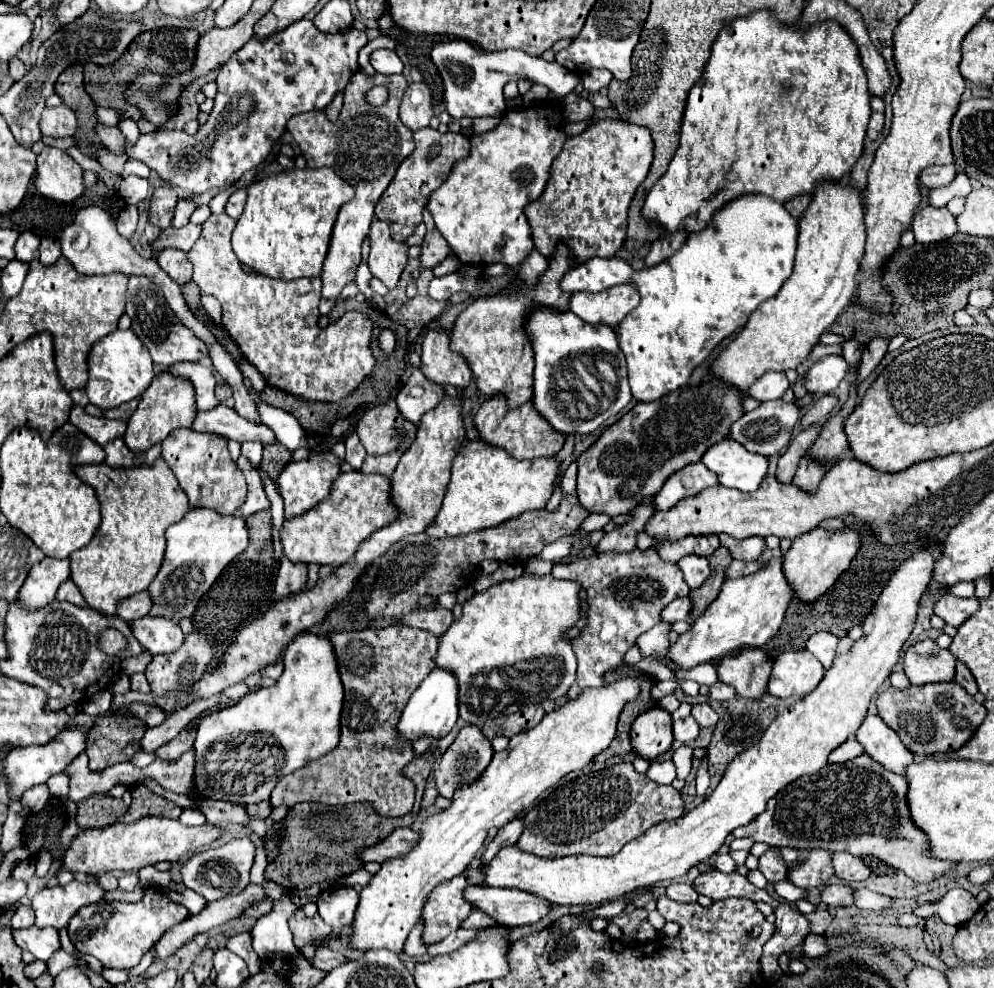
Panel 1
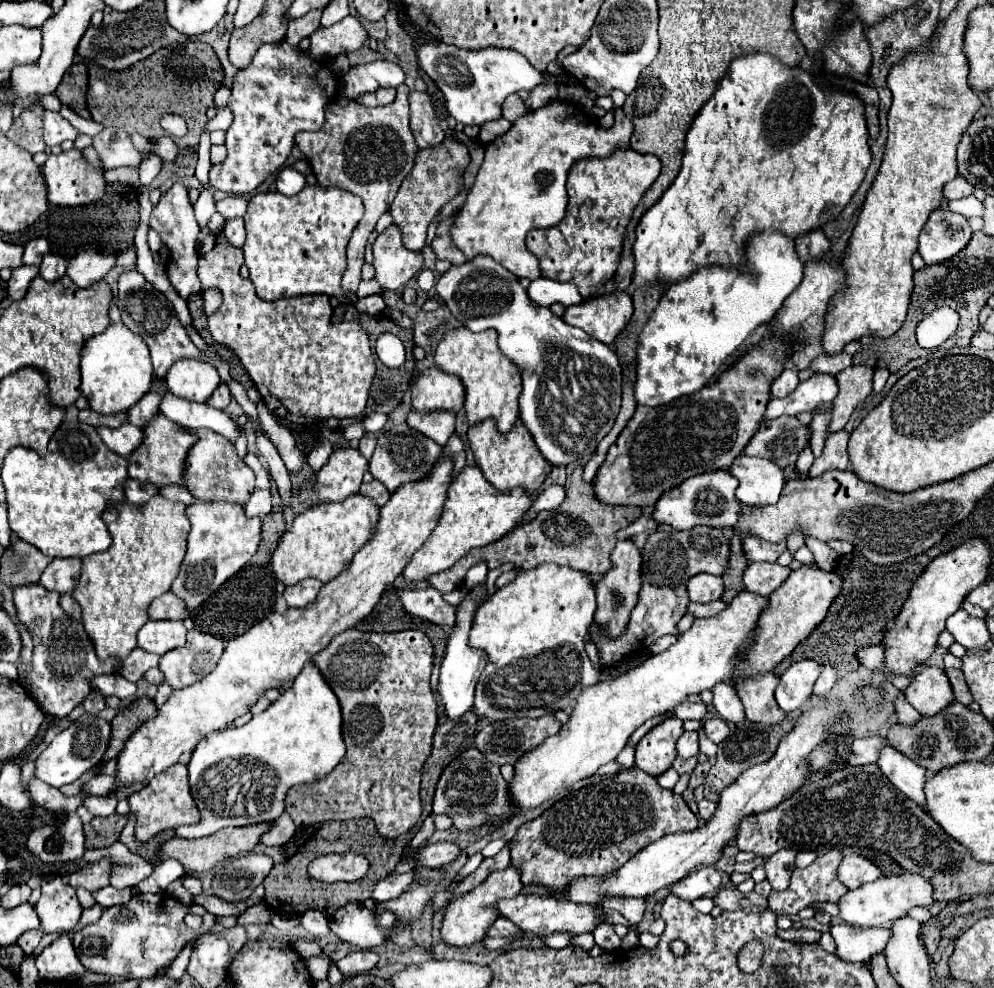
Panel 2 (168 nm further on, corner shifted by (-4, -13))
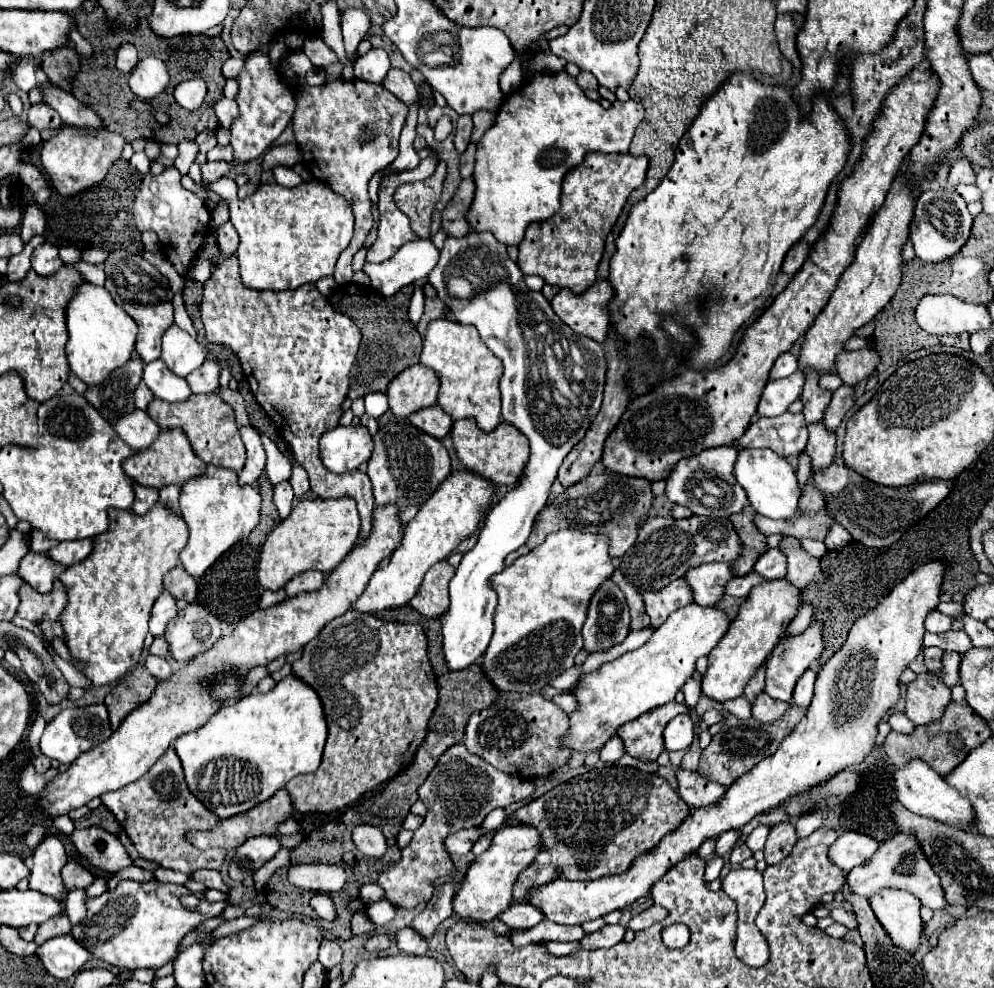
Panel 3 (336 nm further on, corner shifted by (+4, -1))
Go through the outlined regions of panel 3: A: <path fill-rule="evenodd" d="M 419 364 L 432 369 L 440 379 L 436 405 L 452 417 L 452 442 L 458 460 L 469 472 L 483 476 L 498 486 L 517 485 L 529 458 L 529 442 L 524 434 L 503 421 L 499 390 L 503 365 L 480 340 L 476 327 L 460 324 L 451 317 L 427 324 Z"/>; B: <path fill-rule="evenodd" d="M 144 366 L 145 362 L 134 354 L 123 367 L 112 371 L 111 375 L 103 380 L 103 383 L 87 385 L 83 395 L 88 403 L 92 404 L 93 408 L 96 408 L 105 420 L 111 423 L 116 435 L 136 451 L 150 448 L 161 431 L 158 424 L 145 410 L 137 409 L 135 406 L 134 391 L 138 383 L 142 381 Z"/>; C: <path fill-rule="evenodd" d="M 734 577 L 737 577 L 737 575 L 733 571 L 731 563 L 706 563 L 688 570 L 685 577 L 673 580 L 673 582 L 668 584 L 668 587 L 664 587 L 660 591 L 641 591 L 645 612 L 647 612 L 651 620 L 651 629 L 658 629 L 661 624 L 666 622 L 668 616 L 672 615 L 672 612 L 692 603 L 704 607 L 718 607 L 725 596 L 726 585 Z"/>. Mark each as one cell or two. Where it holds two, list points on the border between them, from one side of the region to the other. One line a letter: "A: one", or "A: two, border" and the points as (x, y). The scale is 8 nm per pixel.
A: two, border (453, 421), (470, 417), (484, 431), (490, 431), (500, 421), (503, 421)
B: two, border (136, 409), (123, 416), (111, 423)
C: two, border (685, 577), (687, 584), (692, 590), (692, 599), (695, 602)

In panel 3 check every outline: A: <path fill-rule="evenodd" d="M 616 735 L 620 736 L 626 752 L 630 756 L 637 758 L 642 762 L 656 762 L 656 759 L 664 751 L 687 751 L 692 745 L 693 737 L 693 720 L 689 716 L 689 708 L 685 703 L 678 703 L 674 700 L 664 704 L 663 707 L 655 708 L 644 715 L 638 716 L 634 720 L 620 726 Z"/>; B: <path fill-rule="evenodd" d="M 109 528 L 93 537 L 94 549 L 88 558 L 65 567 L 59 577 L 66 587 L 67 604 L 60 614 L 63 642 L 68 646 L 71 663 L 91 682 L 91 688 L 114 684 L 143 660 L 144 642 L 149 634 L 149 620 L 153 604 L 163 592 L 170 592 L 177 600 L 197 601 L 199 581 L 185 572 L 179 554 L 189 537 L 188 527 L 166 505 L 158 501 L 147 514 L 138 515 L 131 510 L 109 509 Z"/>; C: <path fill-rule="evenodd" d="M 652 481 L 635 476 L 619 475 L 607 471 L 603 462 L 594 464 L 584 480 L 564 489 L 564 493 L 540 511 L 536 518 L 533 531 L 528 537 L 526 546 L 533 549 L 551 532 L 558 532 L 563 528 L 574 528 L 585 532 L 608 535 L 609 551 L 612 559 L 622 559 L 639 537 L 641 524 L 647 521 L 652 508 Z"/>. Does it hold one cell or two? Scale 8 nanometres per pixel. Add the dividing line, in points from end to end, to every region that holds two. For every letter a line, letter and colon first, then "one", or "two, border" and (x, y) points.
A: two, border (688, 713), (678, 713), (665, 726), (662, 732), (663, 746), (665, 748)
B: two, border (180, 562), (164, 576), (163, 588), (165, 590)
C: one

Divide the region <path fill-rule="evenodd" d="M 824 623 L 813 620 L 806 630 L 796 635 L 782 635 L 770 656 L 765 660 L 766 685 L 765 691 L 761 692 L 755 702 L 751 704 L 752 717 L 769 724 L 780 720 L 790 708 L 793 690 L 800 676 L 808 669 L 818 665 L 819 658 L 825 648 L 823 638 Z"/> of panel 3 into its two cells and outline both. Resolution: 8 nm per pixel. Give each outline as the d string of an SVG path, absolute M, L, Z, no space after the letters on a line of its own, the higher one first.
M813 620L806 630L796 635L782 635L770 656L765 660L766 685L765 694L780 700L791 703L793 690L800 676L808 669L818 665L819 658L825 648L823 638L824 623Z
M763 691L755 698L755 702L751 704L752 717L761 722L761 724L776 722L776 720L780 720L784 716L790 705L791 703L789 702L770 698Z

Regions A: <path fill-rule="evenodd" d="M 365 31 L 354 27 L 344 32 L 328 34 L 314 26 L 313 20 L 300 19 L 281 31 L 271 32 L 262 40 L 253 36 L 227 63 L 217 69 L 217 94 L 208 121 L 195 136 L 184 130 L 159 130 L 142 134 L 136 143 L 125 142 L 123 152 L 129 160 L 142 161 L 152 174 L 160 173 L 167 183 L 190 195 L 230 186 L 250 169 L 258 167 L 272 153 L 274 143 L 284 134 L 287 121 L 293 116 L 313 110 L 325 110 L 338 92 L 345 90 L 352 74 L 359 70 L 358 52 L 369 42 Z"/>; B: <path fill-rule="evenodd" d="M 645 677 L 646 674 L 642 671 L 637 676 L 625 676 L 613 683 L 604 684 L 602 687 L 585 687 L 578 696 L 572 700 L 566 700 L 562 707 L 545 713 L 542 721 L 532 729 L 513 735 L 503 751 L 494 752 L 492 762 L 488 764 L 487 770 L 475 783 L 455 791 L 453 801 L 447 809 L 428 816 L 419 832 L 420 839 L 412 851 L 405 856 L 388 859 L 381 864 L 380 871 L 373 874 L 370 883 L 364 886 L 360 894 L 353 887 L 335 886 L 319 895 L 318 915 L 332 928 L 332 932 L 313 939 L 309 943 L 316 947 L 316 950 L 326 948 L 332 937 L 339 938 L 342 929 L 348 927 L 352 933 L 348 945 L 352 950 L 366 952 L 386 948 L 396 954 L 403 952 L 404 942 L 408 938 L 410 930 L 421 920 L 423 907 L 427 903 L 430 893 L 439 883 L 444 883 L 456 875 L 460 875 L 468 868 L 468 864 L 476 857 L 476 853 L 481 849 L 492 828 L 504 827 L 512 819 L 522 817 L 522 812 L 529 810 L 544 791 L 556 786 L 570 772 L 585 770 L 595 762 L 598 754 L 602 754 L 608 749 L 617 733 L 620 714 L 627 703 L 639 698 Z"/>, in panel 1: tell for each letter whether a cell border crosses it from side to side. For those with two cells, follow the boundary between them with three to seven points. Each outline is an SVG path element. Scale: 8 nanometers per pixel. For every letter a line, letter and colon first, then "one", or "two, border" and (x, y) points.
A: one
B: two, border (359, 894), (355, 911), (350, 928)

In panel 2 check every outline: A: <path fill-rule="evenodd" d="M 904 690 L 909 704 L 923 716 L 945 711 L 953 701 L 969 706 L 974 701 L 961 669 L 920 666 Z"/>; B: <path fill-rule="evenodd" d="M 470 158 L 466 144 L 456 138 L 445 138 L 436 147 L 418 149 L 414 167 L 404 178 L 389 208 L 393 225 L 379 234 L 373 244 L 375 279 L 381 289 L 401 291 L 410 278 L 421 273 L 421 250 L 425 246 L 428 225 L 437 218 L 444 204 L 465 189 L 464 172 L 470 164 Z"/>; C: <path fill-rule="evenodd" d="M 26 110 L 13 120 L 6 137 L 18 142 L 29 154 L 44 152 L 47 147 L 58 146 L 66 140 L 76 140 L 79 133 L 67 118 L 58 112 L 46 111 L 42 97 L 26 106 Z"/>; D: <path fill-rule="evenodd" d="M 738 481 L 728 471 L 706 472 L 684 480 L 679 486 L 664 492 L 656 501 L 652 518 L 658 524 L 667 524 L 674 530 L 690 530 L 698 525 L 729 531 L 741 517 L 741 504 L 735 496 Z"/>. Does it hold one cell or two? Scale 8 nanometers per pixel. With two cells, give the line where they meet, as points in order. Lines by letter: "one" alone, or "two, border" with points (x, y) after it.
A: two, border (945, 669), (945, 674), (955, 700)
B: two, border (393, 224), (400, 234), (401, 243), (407, 249), (420, 251)
C: two, border (47, 111), (42, 115), (42, 138), (46, 147)
D: one

